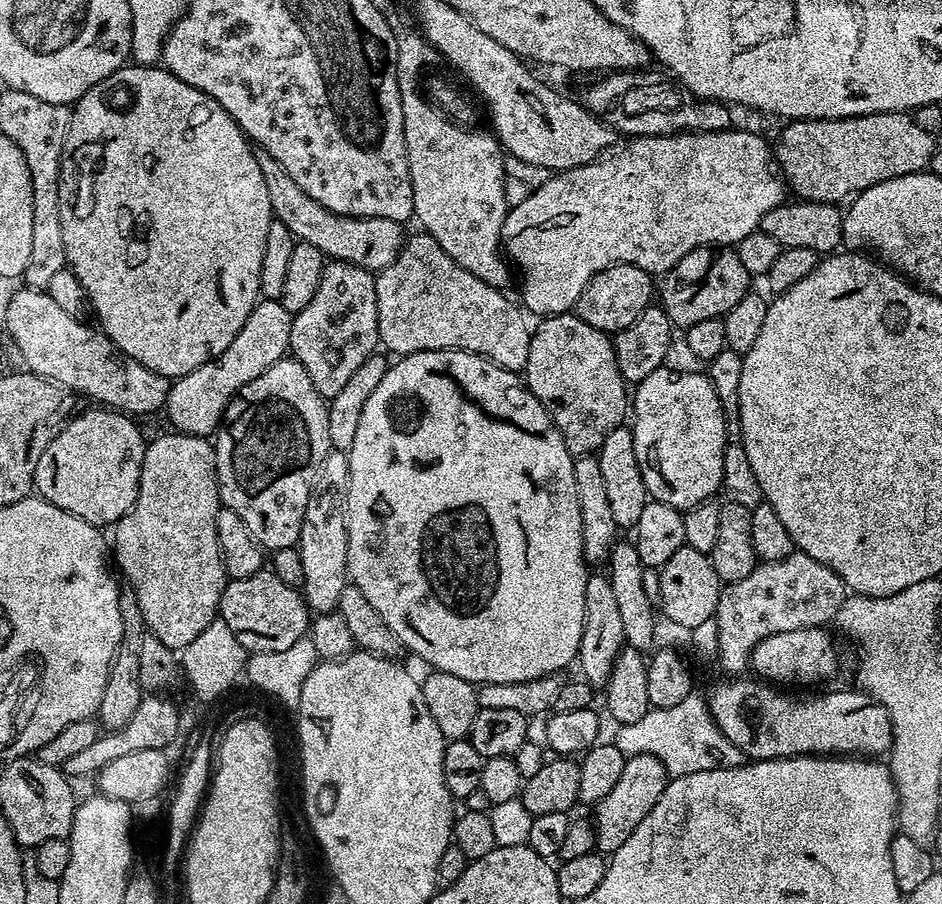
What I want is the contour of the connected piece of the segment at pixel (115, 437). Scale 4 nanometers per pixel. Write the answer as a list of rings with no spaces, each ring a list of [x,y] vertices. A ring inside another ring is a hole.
[[[96,410],[100,412],[84,412],[81,416],[78,414],[73,415],[71,419],[64,424],[63,428],[57,434],[49,445],[46,446],[45,453],[38,460],[38,466],[36,470],[35,491],[39,493],[45,500],[49,500],[54,506],[58,506],[62,510],[66,510],[70,514],[74,514],[78,518],[82,518],[86,522],[95,524],[97,526],[115,525],[116,521],[124,517],[125,514],[132,509],[134,502],[136,501],[136,495],[138,494],[138,486],[140,485],[140,475],[142,474],[142,458],[144,457],[144,450],[146,447],[146,436],[140,433],[140,428],[135,419],[131,415],[123,412],[117,412],[115,410]]]

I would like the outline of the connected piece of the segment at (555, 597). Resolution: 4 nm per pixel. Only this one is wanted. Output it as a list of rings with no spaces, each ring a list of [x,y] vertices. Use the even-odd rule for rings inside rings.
[[[443,348],[433,352],[411,352],[409,356],[401,356],[395,362],[389,363],[382,382],[378,382],[374,394],[366,402],[366,410],[362,410],[362,418],[358,421],[358,434],[354,434],[354,446],[347,451],[350,462],[350,490],[346,497],[346,511],[348,513],[348,574],[351,583],[362,590],[364,597],[370,601],[370,606],[382,614],[382,622],[394,630],[394,634],[400,640],[405,649],[408,648],[416,656],[421,656],[426,663],[437,672],[455,674],[466,682],[477,686],[493,684],[494,682],[526,682],[539,676],[551,676],[563,673],[563,668],[568,663],[577,659],[580,643],[582,642],[582,626],[584,625],[584,611],[586,610],[586,582],[590,575],[590,565],[584,558],[582,550],[582,510],[578,506],[578,490],[574,490],[574,466],[573,457],[568,452],[566,442],[562,434],[554,426],[550,414],[534,398],[534,394],[528,389],[527,383],[517,373],[508,372],[500,368],[493,360],[487,360],[485,356],[475,356],[473,352],[459,352],[456,348]]]

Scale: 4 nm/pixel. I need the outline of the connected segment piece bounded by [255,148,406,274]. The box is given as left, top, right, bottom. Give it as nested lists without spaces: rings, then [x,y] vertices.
[[[256,148],[258,170],[266,178],[266,194],[270,194],[270,206],[275,219],[286,225],[297,241],[318,246],[329,261],[342,264],[353,264],[367,272],[379,274],[404,249],[406,239],[405,225],[399,220],[378,218],[377,216],[339,216],[328,212],[326,206],[314,202],[286,170],[264,148]]]

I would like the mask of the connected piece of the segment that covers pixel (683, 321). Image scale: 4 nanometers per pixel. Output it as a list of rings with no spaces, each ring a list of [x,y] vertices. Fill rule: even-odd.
[[[734,250],[717,252],[720,253],[713,258],[712,265],[705,270],[701,280],[684,284],[681,288],[672,288],[665,294],[662,307],[670,318],[673,329],[687,330],[694,326],[694,322],[706,322],[706,318],[723,318],[730,310],[734,310],[734,305],[742,302],[742,298],[753,287],[754,278],[748,273],[746,266],[742,266]]]

